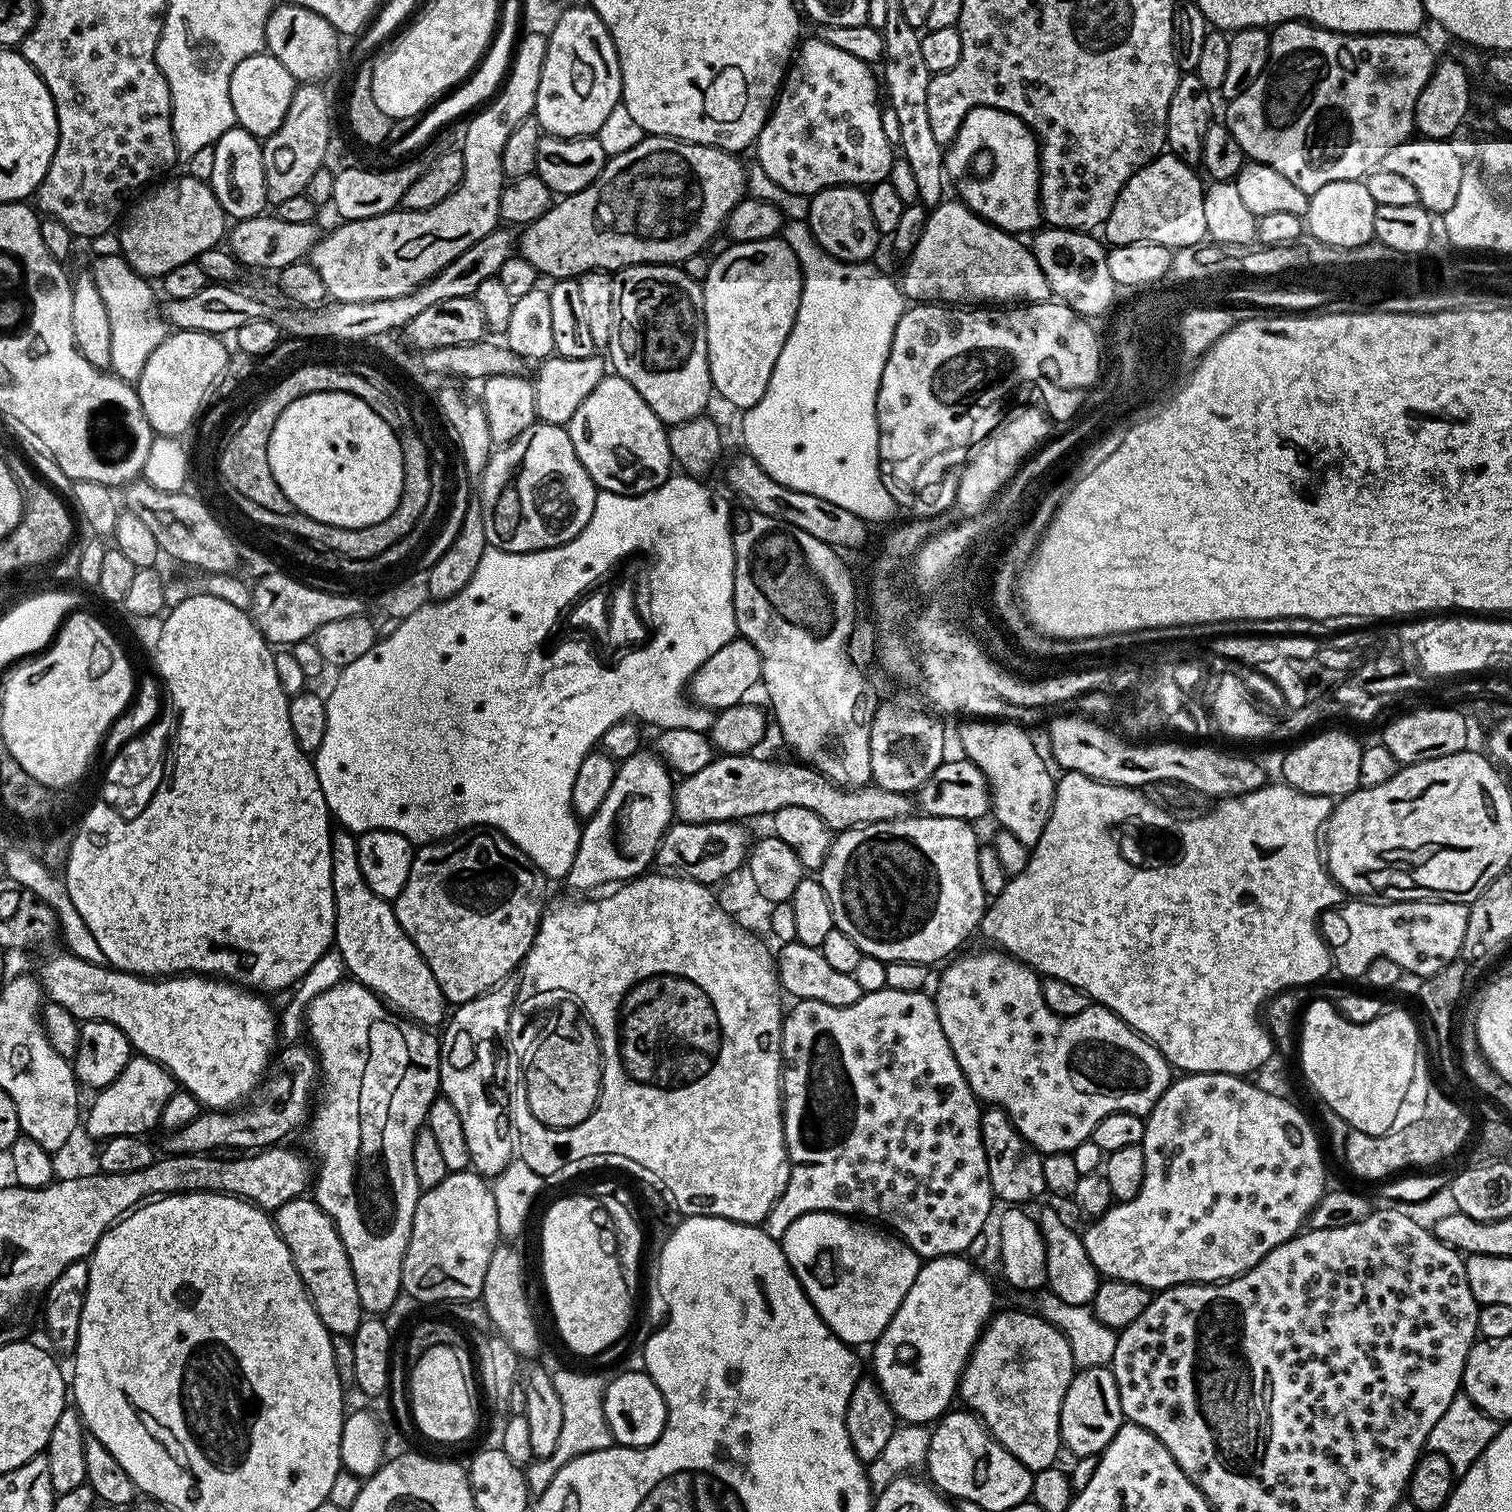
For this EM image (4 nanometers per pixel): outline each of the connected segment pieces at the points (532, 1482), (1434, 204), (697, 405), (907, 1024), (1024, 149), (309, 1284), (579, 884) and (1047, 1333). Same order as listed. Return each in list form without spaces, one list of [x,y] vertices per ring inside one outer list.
[[[568,1368],[555,1369],[552,1372],[554,1390],[558,1390],[558,1402],[562,1402],[562,1434],[558,1434],[558,1446],[550,1458],[533,1459],[527,1465],[528,1491],[539,1494],[550,1486],[554,1474],[566,1466],[575,1456],[597,1452],[613,1447],[612,1431],[606,1422],[604,1413],[605,1377],[587,1376],[584,1372],[571,1372]]]
[[[1409,138],[1394,146],[1394,150],[1390,150],[1386,158],[1382,158],[1380,167],[1390,170],[1390,174],[1406,178],[1414,186],[1414,190],[1418,190],[1420,207],[1433,214],[1443,214],[1450,210],[1450,206],[1454,206],[1466,171],[1466,165],[1460,161],[1459,150],[1452,143],[1451,139]]]
[[[633,264],[631,268],[621,268],[618,273],[614,334],[608,343],[606,356],[611,371],[620,379],[630,382],[630,386],[638,390],[650,410],[654,410],[656,417],[665,425],[671,426],[701,415],[707,409],[704,407],[708,399],[714,396],[708,365],[708,335],[701,281],[695,280],[675,264]]]
[[[882,988],[877,992],[866,992],[861,995],[858,1002],[854,1002],[854,1006],[826,1006],[826,1002],[814,1002],[813,1000],[796,1000],[793,1008],[787,1009],[784,1018],[784,1034],[782,1037],[782,1107],[784,1110],[784,1141],[788,1147],[788,1160],[792,1163],[790,1170],[790,1178],[784,1193],[778,1198],[778,1202],[774,1202],[774,1206],[770,1210],[770,1214],[766,1214],[763,1222],[764,1233],[777,1242],[783,1241],[786,1230],[790,1230],[790,1222],[798,1222],[798,1218],[802,1218],[802,1214],[810,1214],[811,1212],[839,1212],[845,1216],[856,1218],[867,1218],[869,1221],[881,1220],[895,1235],[905,1240],[914,1251],[922,1258],[935,1258],[938,1256],[954,1256],[957,1254],[967,1253],[967,1248],[975,1242],[980,1236],[980,1231],[984,1228],[984,1223],[988,1220],[988,1215],[992,1212],[992,1204],[994,1205],[994,1197],[992,1195],[992,1187],[990,1186],[990,1170],[986,1162],[986,1150],[982,1142],[982,1134],[980,1133],[980,1113],[981,1105],[978,1103],[976,1096],[970,1090],[970,1086],[966,1082],[966,1078],[962,1074],[962,1070],[958,1066],[958,1058],[954,1058],[954,1050],[950,1050],[950,1042],[946,1042],[946,1034],[942,1034],[942,1022],[938,1022],[938,1012],[936,1010],[935,999],[931,995],[927,996],[927,991],[907,992],[906,990],[894,990],[893,988]]]
[[[978,106],[966,114],[960,123],[958,134],[947,145],[944,154],[944,170],[949,181],[956,183],[959,199],[971,212],[987,220],[1003,232],[1031,233],[1042,224],[1040,206],[1040,146],[1031,128],[1001,108]]]
[[[301,1198],[278,1206],[274,1210],[274,1223],[282,1242],[286,1242],[294,1258],[304,1289],[308,1291],[314,1310],[328,1333],[336,1338],[351,1338],[360,1325],[362,1309],[354,1270],[332,1219],[316,1205],[315,1199]]]
[[[639,750],[633,753],[632,756],[625,757],[624,760],[619,761],[618,767],[616,769],[616,777],[614,782],[610,786],[610,790],[606,794],[606,798],[602,798],[602,802],[598,806],[598,810],[592,816],[587,817],[583,821],[581,830],[580,830],[580,845],[576,851],[576,857],[574,858],[574,866],[570,866],[566,877],[566,883],[569,884],[572,888],[577,888],[577,893],[588,894],[591,888],[600,888],[603,884],[608,884],[607,886],[616,886],[621,882],[627,882],[639,875],[641,875],[642,869],[640,868],[643,864],[652,864],[656,849],[660,847],[660,839],[664,837],[664,833],[668,831],[670,825],[674,820],[674,778],[673,773],[670,771],[668,764],[661,759],[655,751],[646,752],[646,750]]]
[[[999,1312],[984,1325],[979,1340],[968,1355],[968,1362],[960,1373],[958,1396],[983,1420],[984,1427],[997,1442],[1010,1450],[1033,1473],[1038,1473],[1057,1463],[1056,1456],[1062,1448],[1060,1411],[1074,1375],[1072,1351],[1062,1333],[1043,1316],[1031,1316],[1028,1312]]]

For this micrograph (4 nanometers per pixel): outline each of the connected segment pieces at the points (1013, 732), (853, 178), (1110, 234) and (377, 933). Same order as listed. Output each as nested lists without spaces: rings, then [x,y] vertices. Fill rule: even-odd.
[[[968,718],[960,728],[960,748],[963,755],[984,775],[990,789],[990,812],[1000,823],[1003,831],[1014,834],[1018,842],[1035,846],[1048,821],[1052,803],[1056,797],[1056,780],[1048,769],[1049,761],[1040,757],[1036,744],[1027,727],[1019,723],[1005,722],[1002,719]]]
[[[819,38],[806,40],[799,45],[772,111],[768,113],[768,121],[756,136],[755,163],[781,193],[803,198],[811,198],[827,188],[871,186],[889,179],[894,163],[893,145],[886,138],[886,130],[882,130],[882,105],[876,97],[878,80],[872,77],[873,69],[830,42]],[[848,80],[864,80],[864,93],[856,92],[852,100],[848,100]]]
[[[1161,154],[1143,164],[1114,202],[1110,218],[1102,225],[1103,239],[1112,246],[1154,242],[1173,250],[1197,247],[1208,236],[1203,210],[1205,185],[1188,168],[1179,156],[1171,154]]]
[[[336,830],[332,834],[335,951],[340,953],[347,975],[359,984],[365,984],[389,1008],[417,1024],[439,1025],[446,1016],[446,1001],[442,990],[434,974],[430,974],[426,958],[422,958],[418,946],[398,922],[395,907],[389,901],[378,898],[378,894],[366,886],[366,878],[362,878],[362,866],[358,866],[356,836],[348,832]]]

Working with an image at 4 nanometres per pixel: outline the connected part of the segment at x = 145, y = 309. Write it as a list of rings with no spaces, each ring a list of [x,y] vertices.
[[[123,255],[120,256],[98,257],[92,266],[92,273],[100,293],[108,301],[108,317],[112,331],[111,371],[122,380],[135,382],[142,374],[142,366],[146,366],[146,358],[150,358],[152,351],[164,341],[165,317],[160,317],[152,305],[152,288],[148,285],[151,283],[141,276]]]

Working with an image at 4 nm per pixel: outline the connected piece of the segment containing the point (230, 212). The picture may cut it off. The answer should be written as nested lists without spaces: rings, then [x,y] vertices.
[[[234,126],[222,134],[216,143],[212,145],[214,150],[214,174],[210,174],[207,183],[211,184],[212,192],[218,198],[220,208],[225,217],[233,221],[245,220],[261,215],[265,211],[264,204],[269,203],[268,191],[266,190],[266,174],[264,173],[264,145],[252,132],[247,132],[247,127]]]

